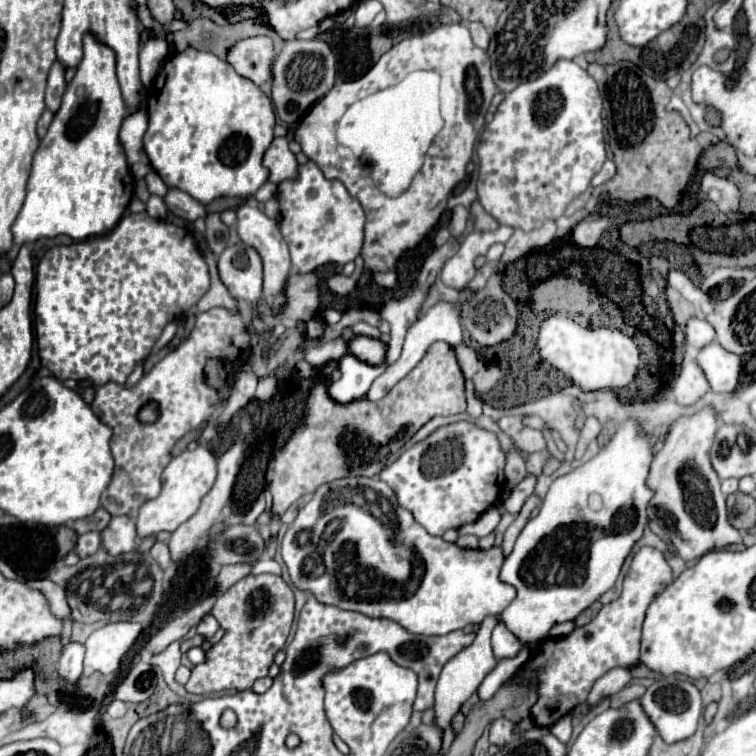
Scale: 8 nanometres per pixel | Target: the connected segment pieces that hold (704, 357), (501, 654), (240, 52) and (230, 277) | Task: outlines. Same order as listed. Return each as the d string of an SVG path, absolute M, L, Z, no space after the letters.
M717 341L703 347L697 353L695 361L703 369L707 381L715 393L729 393L737 387L737 383L741 379L741 367L743 367L741 357L731 355Z
M499 624L502 630L493 630L491 637L491 645L495 651L497 659L505 659L505 657L515 657L519 653L519 649L523 647L515 635L513 635L505 624Z
M255 35L239 39L227 49L227 63L233 65L237 75L263 85L273 79L273 61L277 53L271 37Z
M243 243L227 247L219 255L219 275L237 301L257 303L261 299L261 259L253 247Z

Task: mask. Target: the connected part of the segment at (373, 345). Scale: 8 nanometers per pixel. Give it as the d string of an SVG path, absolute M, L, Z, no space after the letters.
M357 335L349 343L349 353L353 353L355 357L359 357L365 363L379 365L381 363L381 341L379 339L373 339L373 337Z

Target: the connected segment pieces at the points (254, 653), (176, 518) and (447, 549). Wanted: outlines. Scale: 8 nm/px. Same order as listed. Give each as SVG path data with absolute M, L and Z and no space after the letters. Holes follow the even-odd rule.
M247 575L227 589L211 609L225 635L215 643L203 663L191 669L185 689L195 695L217 693L223 689L251 689L251 685L267 677L277 651L283 649L293 623L293 589L279 575Z
M207 445L185 449L181 455L173 457L161 475L163 481L161 495L151 501L145 501L143 507L139 509L137 535L149 537L159 531L175 531L181 523L185 523L191 515L195 515L195 511L201 505L201 499L213 487L215 477L217 477L217 457L209 451Z
M347 477L319 487L313 499L299 509L297 519L289 525L281 543L281 555L293 585L311 591L321 603L359 611L367 617L385 617L399 623L409 633L419 635L447 635L469 623L479 625L487 615L501 613L515 599L515 589L499 583L499 569L503 563L501 547L491 547L487 551L461 549L441 537L431 537L419 523L415 523L407 509L397 505L395 493L379 477ZM417 565L421 565L423 575L417 585L409 589Z

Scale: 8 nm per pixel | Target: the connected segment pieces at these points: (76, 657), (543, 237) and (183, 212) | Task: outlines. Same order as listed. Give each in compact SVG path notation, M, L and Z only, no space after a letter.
M65 641L63 643L63 655L59 661L59 675L69 681L75 683L81 673L83 673L83 655L85 655L85 645L79 641Z
M547 221L541 229L535 229L535 231L519 231L515 229L515 233L511 235L511 239L505 243L505 253L501 255L499 259L499 267L497 267L497 273L503 273L505 265L521 259L523 255L527 255L529 251L533 249L539 249L539 247L545 247L553 241L555 237L555 223L553 221Z
M169 189L169 193L165 195L165 203L171 209L171 213L175 213L183 219L189 219L189 221L195 221L199 217L207 217L205 205L201 205L197 199L193 199L185 191Z

